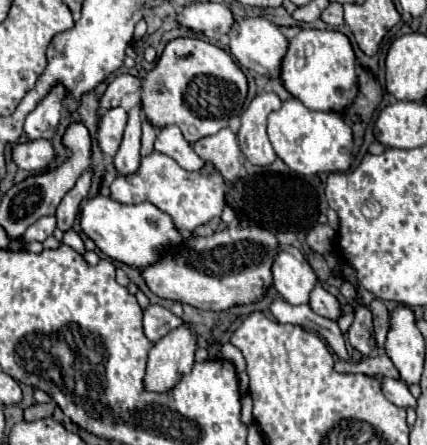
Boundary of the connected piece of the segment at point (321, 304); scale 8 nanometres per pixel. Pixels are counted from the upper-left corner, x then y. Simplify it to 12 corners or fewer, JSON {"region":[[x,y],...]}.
{"region":[[320,284],[310,292],[308,306],[330,320],[340,318],[336,296]]}

